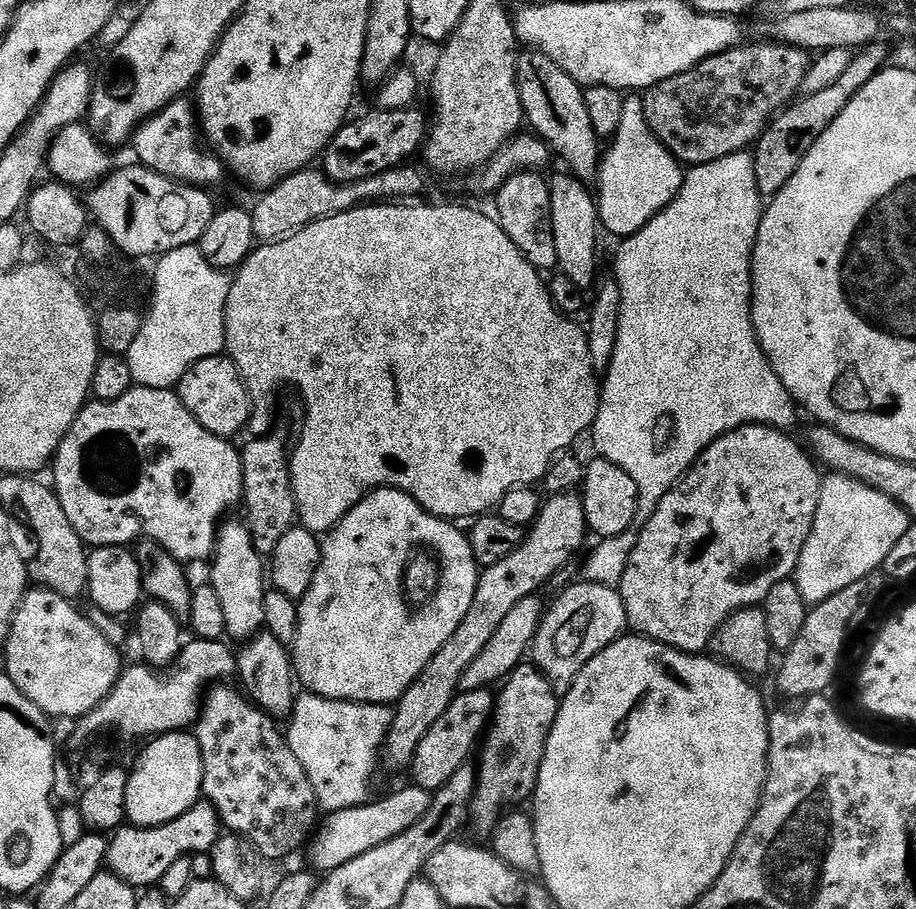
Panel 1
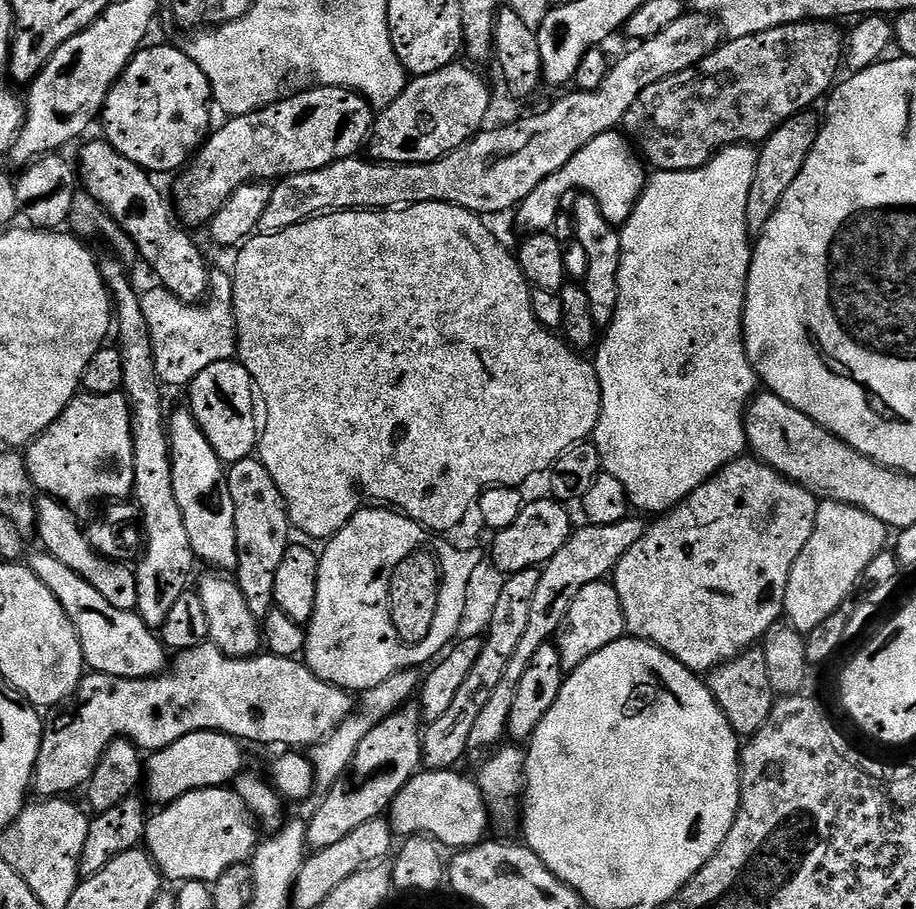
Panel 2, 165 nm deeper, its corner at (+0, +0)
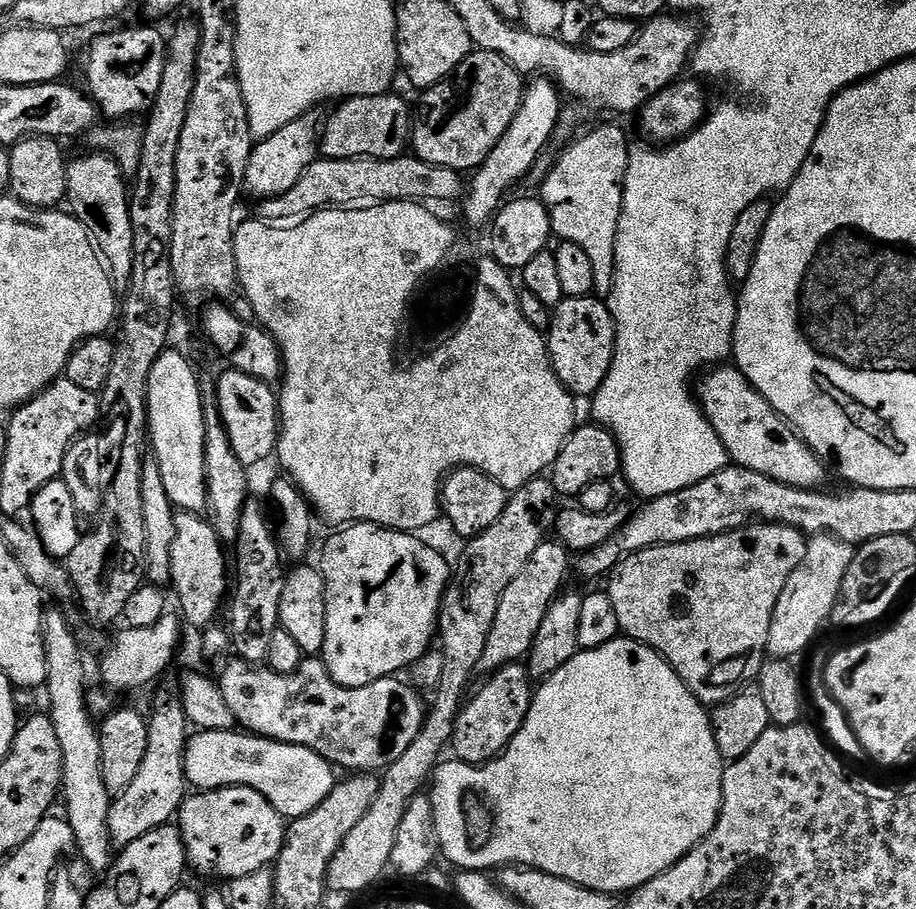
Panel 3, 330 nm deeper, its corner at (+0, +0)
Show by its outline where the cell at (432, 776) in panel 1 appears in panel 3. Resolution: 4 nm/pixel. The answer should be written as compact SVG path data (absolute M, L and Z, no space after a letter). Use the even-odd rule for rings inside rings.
M546 538L540 543L538 550L530 554L526 566L522 566L522 574L518 574L518 578L514 578L514 582L506 586L498 602L498 614L494 614L486 650L480 659L481 673L491 674L527 657L534 638L542 626L542 618L546 618L553 600L561 595L560 583L568 574L568 559L570 559L568 549L556 538Z

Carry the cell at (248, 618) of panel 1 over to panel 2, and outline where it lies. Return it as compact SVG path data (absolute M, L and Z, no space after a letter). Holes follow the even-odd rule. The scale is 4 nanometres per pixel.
M181 406L176 413L169 415L166 420L168 442L172 446L172 489L174 498L178 498L178 510L184 512L186 535L190 537L190 546L194 550L197 561L209 564L209 569L219 570L228 574L238 566L238 534L234 526L234 498L230 498L228 473L226 466L214 454L214 446L206 442L206 434L198 426L187 407Z

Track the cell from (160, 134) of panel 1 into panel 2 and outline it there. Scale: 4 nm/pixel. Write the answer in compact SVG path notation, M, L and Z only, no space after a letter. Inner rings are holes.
M172 44L148 47L141 47L132 57L126 70L108 92L102 113L102 136L114 146L114 150L118 150L118 154L130 158L130 162L134 162L145 172L176 174L195 157L210 135L208 123L212 120L212 112L214 113L212 83L208 81L206 74L202 74L200 67L192 61L191 55L185 49L183 52Z

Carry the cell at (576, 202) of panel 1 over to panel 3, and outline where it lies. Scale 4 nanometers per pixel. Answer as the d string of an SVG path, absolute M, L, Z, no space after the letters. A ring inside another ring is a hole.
M595 295L572 296L560 301L551 313L552 325L546 333L552 373L573 397L591 398L606 382L616 349L616 323L607 303Z

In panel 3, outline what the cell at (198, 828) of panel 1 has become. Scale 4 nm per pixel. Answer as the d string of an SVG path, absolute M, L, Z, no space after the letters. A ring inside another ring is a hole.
M232 786L189 795L179 810L178 827L189 865L204 876L221 876L231 882L275 865L284 848L286 820L258 790Z

